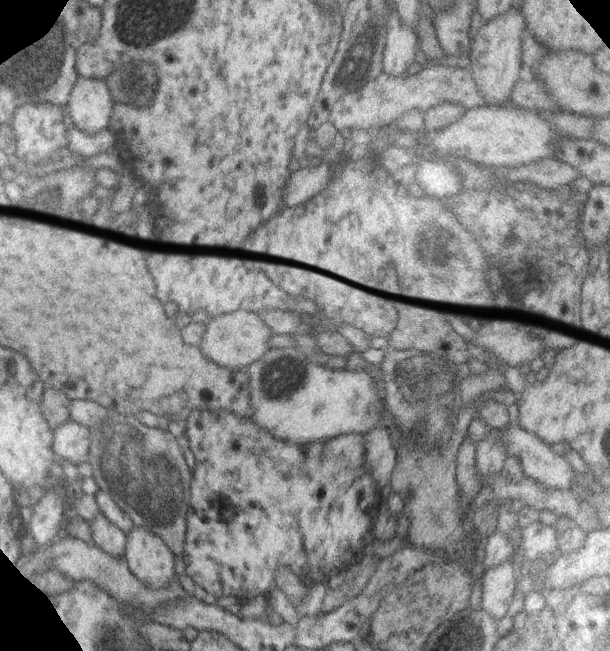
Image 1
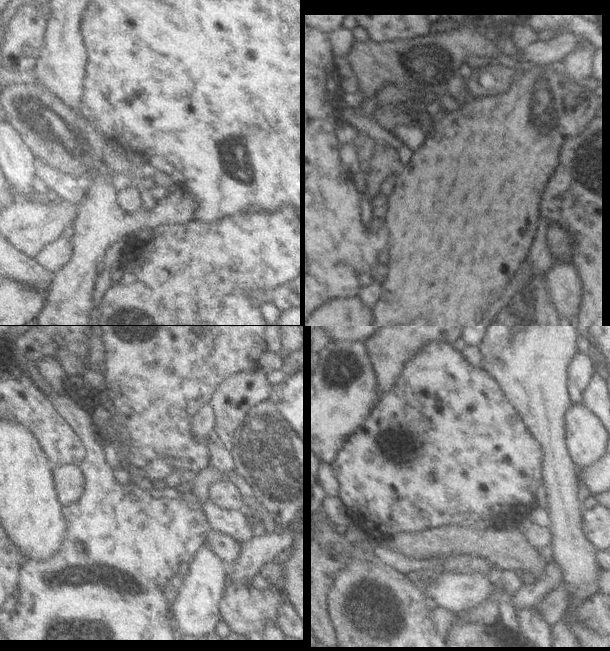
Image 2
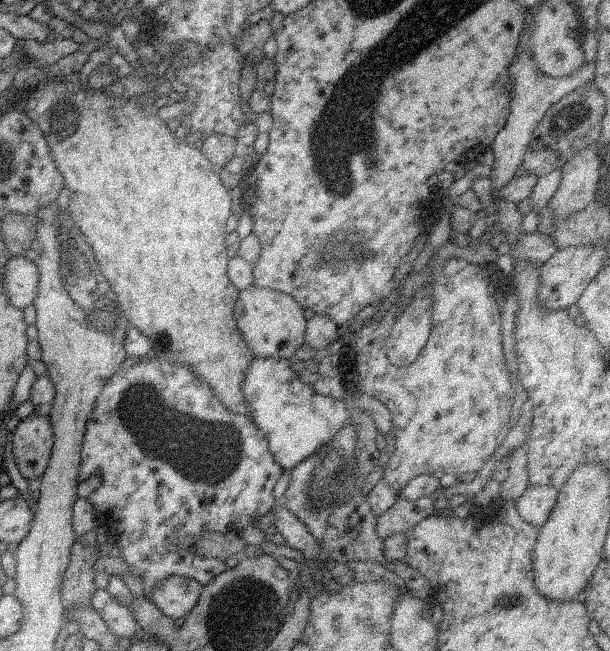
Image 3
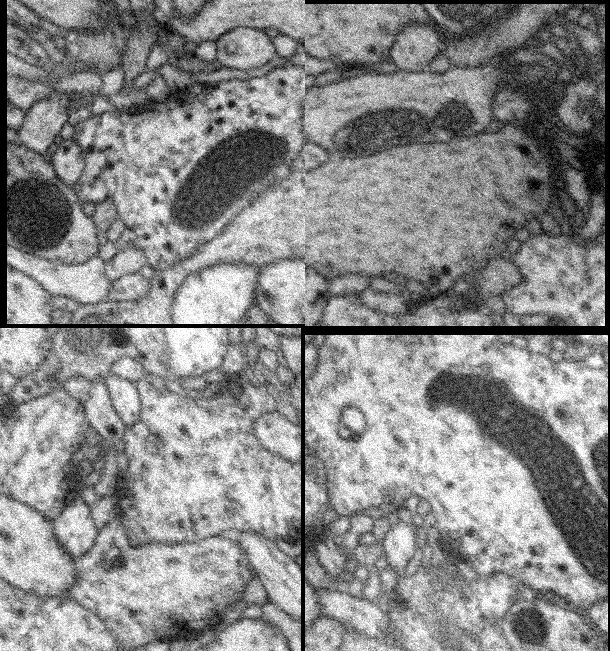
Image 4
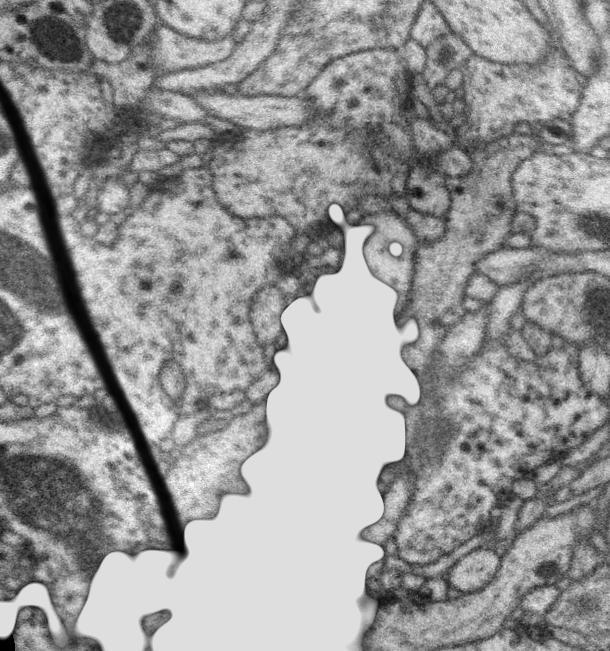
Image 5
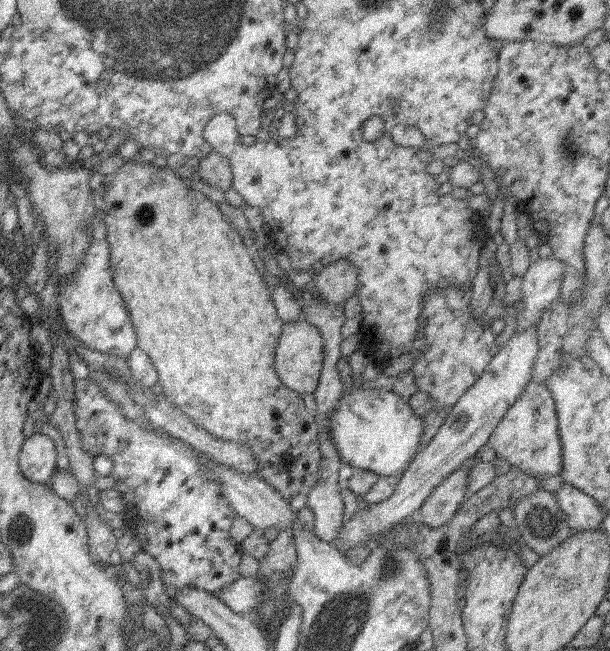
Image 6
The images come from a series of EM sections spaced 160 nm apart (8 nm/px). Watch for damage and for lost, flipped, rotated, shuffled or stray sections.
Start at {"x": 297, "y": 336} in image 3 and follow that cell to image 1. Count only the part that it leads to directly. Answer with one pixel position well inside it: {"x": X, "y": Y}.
{"x": 237, "y": 339}

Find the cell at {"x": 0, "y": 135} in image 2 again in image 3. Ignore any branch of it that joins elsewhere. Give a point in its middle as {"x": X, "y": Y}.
{"x": 580, "y": 177}

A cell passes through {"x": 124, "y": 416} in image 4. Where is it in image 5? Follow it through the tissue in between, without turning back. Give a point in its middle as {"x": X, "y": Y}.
{"x": 427, "y": 189}

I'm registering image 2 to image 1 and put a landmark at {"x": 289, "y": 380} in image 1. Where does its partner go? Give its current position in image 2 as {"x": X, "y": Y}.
{"x": 349, "y": 366}

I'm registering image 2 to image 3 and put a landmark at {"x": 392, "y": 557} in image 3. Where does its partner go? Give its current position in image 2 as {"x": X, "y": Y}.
{"x": 210, "y": 540}

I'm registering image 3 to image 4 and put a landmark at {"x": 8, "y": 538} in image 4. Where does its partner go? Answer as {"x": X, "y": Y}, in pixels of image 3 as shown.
{"x": 565, "y": 567}

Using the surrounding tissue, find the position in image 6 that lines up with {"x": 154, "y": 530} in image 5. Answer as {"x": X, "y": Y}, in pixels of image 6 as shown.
{"x": 133, "y": 106}

